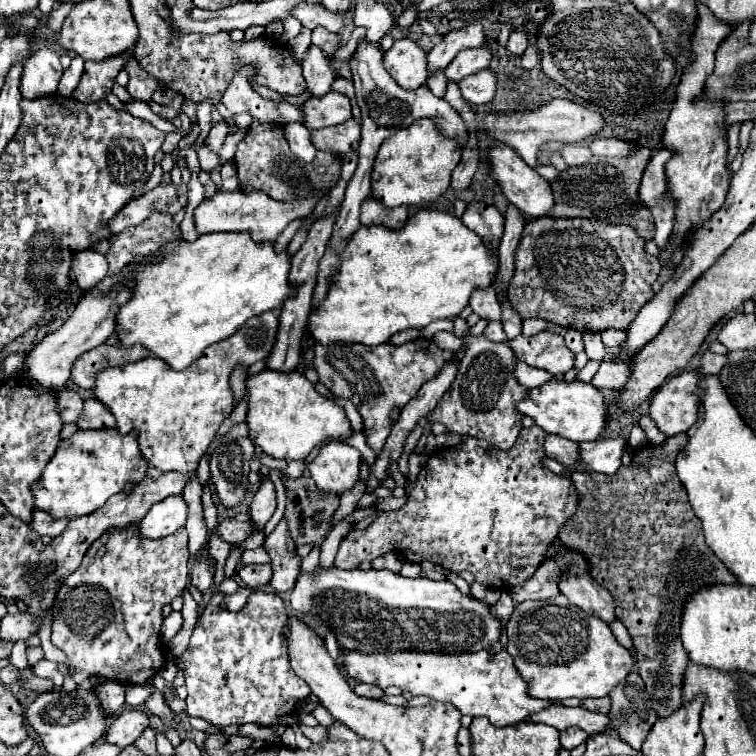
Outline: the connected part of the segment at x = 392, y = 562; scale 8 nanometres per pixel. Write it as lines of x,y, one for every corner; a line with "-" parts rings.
388,553
388,555
382,555
382,557
374,559
374,561
372,561
372,567
374,567
374,569
390,569
390,571
394,571
394,573
400,573
402,563
404,563
402,557

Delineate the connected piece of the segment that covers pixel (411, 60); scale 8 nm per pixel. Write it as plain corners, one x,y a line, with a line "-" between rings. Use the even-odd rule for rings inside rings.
398,39
386,51
384,65
402,89
418,89
426,83
426,51
412,39

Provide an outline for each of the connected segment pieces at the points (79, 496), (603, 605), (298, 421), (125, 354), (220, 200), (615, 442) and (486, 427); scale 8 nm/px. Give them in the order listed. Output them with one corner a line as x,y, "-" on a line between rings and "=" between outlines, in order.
100,429
100,431
76,431
70,439
60,441
54,457
46,465
40,481
32,487
32,495
36,499
36,507
40,511
50,513
54,519
72,519
72,517
84,517
92,511
100,509
108,497
122,493
126,485
138,483
146,479
148,475
148,461
142,457
138,447
138,431
120,435
118,429
=
562,573
558,589
562,595
570,599
570,603
578,605
584,613
594,615
606,623
616,619
612,595
602,585
598,585
590,575
=
266,369
262,373
250,375
246,379
246,395
248,395
248,411
246,425
248,437
256,447
264,453
286,459
286,461
302,461
308,459
312,449
328,439
342,441
352,433
350,421
340,405
332,399
322,397
314,385
298,371
282,373
274,369
=
98,345
96,349
86,351
84,355
80,355
74,361
70,379
74,381
74,385
78,385
82,389
92,389
98,371
102,371
106,367
120,367
126,363
136,363
136,361
144,359
146,355
150,355
150,351
144,349
142,345
134,345
134,347
=
224,191
216,193
210,199
204,199
196,211
194,211
194,223
196,231
200,235
214,233
214,231
250,231
254,241
274,241
282,229
300,217
308,217
314,213
316,203
324,197
324,193
314,193
314,197
306,197
306,201
290,201
290,205
282,205
280,201
274,201
272,197
266,197
266,193
242,193
236,191
=
624,437
580,443
582,463
578,463
578,467
572,467
570,471
598,471
604,475
614,475
622,463
624,447
626,447
=
457,317
454,319
454,334
458,335
464,345
466,345
466,355
462,357
460,365
458,365
458,375
454,379
454,383
450,385
450,389
442,395
442,399
438,401
436,409
430,413
432,421
438,421
442,425
446,425
448,431
458,433
458,435
470,435
476,439
484,439
490,445
498,447
498,449
510,449
522,429
522,413
518,413
516,403
520,399
526,397
526,387
522,387
512,371
514,371
514,353
510,351
508,343
492,343
488,341
484,335
470,335
466,319

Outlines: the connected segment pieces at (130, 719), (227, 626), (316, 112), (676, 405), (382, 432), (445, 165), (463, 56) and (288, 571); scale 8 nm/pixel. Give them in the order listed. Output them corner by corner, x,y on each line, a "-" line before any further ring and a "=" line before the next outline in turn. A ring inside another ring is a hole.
138,709
122,711
110,723
110,729
106,729
104,741
124,749
124,747
132,745
146,727
148,727
148,715
144,711
138,711
=
252,591
248,603
238,613
222,609
220,603
210,603
196,623
186,653
180,657
180,667
184,669
188,687
186,713
190,717
206,719
218,727
244,725
252,721
262,727
272,727
280,717
294,715
302,699
310,695
310,687
290,669
284,641
286,621
288,613
284,609
282,597
268,591
=
330,91
326,97
310,97
304,103
304,127
306,129
322,129
340,125
352,117
350,99
342,93
=
682,371
670,377
650,399
648,417
668,437
688,431
698,419
698,391
696,371
=
424,337
414,339
410,343
402,343
402,345
385,343
384,345
380,345
380,347
366,347
364,345
358,345
358,343
334,343
334,345
324,347
324,345
318,345
316,343
314,345
316,357
314,357
314,363
312,365
314,365
314,369
316,369
322,385
326,385
336,397
350,399
356,405
356,409
358,409
358,413
362,415
362,421
364,421
366,443
370,445
370,449
374,453
378,453
378,451
382,451
382,447
386,443
386,437
390,435
390,429
392,429
390,427
390,413
392,413
392,409
394,407
400,407
402,409
420,391
420,387
426,381
430,381
430,377
436,375
438,369
434,369
434,365
430,365
430,361
424,361
428,357
422,357
422,353
434,351
434,347
438,347
438,345
434,345
432,339
424,339
=
418,119
380,145
372,169
372,197
388,209
398,205
426,205
448,189
460,155
462,151
452,139
440,135
428,119
=
488,43
482,49
480,47
478,49
462,49
452,59
452,63
444,69
444,75
446,75
448,81
458,83
458,81
462,81
468,75
486,69
488,63
490,63
490,59
492,59
492,51
490,51
=
280,521
276,525
276,529
266,537
264,549
270,555
272,569
274,569
270,585
278,593
290,591
296,583
298,573
300,573
300,557
296,555
294,541
288,535
286,521

